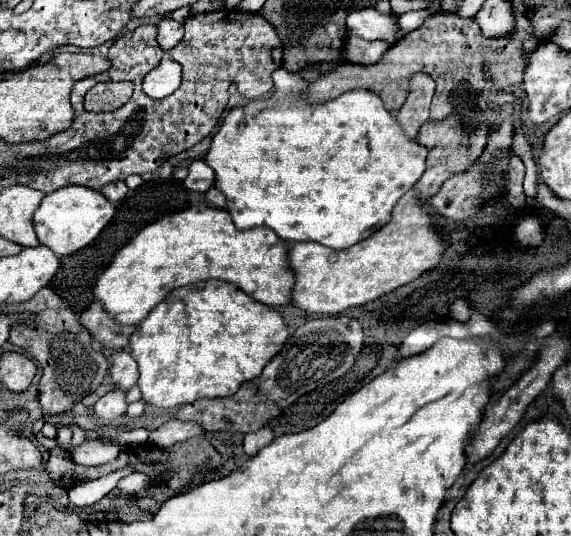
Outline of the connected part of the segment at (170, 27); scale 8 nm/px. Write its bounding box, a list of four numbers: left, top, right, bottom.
[157,18,183,50]

